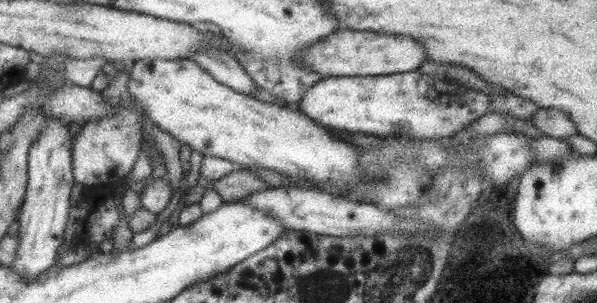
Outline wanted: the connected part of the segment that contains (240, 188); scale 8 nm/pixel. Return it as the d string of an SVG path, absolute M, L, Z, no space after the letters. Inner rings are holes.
M243 169L233 171L220 179L213 180L211 184L220 199L225 202L238 201L241 197L245 197L251 192L268 189L264 181L258 179L250 171L243 171Z

